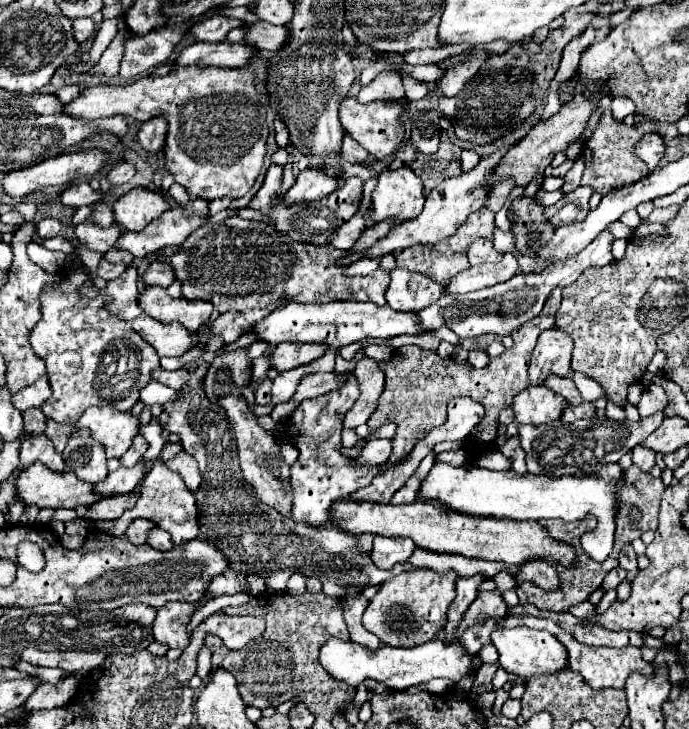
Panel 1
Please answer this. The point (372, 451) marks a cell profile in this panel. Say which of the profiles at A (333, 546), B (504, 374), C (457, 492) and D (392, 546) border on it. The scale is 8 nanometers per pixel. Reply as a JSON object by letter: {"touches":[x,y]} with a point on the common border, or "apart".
{"A":"apart","B":{"touches":[391,450]},"C":"apart","D":"apart"}

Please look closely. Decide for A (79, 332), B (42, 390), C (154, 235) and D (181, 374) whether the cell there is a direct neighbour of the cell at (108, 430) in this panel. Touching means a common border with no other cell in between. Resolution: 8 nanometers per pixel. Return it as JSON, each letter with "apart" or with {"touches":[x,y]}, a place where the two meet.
{"A":{"touches":[117,408]},"B":"apart","C":"apart","D":"apart"}

